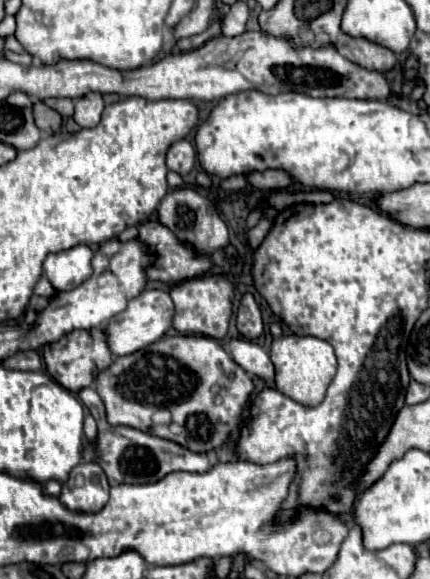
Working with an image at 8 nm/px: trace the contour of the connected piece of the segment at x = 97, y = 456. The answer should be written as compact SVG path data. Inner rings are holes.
M84 388L78 392L78 396L90 408L90 412L98 424L96 444L86 442L86 446L82 448L82 458L86 462L96 462L106 472L110 486L114 486L114 484L152 484L152 482L158 482L160 478L164 478L166 474L176 472L176 470L206 472L210 468L206 454L194 454L176 442L170 442L170 440L134 430L128 426L108 424L106 414L104 414L104 402L94 388Z

